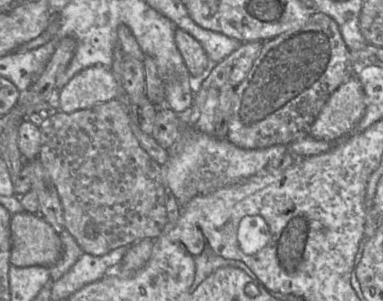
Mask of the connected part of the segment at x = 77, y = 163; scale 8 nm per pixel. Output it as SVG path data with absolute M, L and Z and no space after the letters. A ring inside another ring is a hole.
M122 86L121 95L117 99L72 113L57 111L43 122L40 132L37 159L50 175L59 194L64 228L84 253L104 255L142 239L155 240L170 229L166 209L168 191L163 180L163 167L146 153L134 135L129 100Z

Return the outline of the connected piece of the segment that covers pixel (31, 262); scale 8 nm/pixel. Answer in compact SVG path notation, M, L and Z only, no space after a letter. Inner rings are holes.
M27 211L13 214L10 230L11 265L51 267L60 259L60 235L41 215Z

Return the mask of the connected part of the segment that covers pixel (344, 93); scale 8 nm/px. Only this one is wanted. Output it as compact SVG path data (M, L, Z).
M353 76L330 96L312 124L309 135L317 140L338 140L353 130L365 110L362 84Z

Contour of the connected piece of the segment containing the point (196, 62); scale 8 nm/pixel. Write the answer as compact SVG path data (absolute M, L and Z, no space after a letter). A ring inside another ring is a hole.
M180 28L175 30L175 41L191 77L203 78L209 66L209 58L199 41Z

